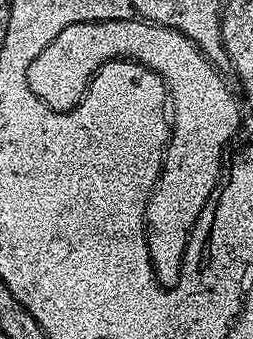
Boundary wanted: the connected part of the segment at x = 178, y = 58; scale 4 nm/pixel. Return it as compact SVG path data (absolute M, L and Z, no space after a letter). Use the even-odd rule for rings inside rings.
M137 17L123 18L122 20L106 20L105 22L79 22L78 24L70 24L70 28L62 28L62 32L58 32L58 36L54 36L54 40L50 40L50 44L46 44L46 48L42 48L42 52L38 52L38 56L34 56L34 64L30 64L30 72L28 73L30 92L34 92L34 96L38 96L38 100L45 102L51 110L58 110L61 112L73 110L74 107L84 99L84 95L87 94L88 85L91 84L93 76L95 76L106 63L115 62L117 60L140 62L146 68L150 68L154 73L159 74L160 77L164 79L164 85L168 88L170 122L172 127L168 144L164 152L164 164L160 167L160 178L157 180L151 196L148 198L148 207L146 208L144 221L148 231L148 251L150 252L150 260L152 261L152 270L156 273L156 280L165 288L173 288L179 284L184 253L188 247L188 233L194 228L194 224L199 216L196 210L200 210L200 206L204 203L204 198L210 198L216 187L214 183L212 183L212 178L216 178L216 158L220 158L220 146L224 146L224 138L228 138L228 134L232 134L232 126L236 126L236 106L232 106L232 98L228 98L228 90L224 90L224 82L220 82L220 78L216 78L216 71L210 66L210 60L204 57L202 51L200 51L187 36L169 26L159 26L156 22L146 22Z

